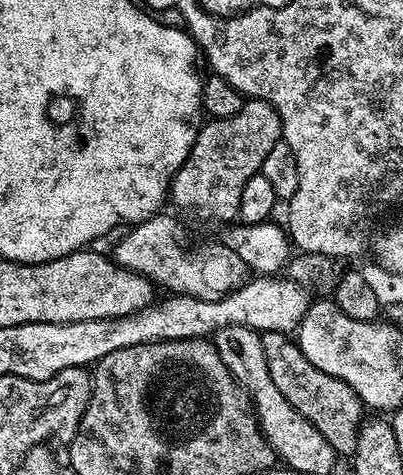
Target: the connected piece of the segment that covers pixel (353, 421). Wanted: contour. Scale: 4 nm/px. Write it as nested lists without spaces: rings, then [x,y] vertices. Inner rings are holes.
[[[263,333],[262,339],[265,347],[265,363],[269,363],[269,379],[277,383],[281,395],[285,395],[285,399],[289,399],[289,403],[297,412],[305,415],[305,419],[309,419],[309,423],[313,423],[313,427],[317,427],[317,431],[325,435],[329,447],[333,447],[335,454],[354,454],[359,426],[365,420],[363,414],[365,406],[354,393],[353,387],[347,386],[333,375],[319,371],[302,354],[298,344],[288,334]]]

